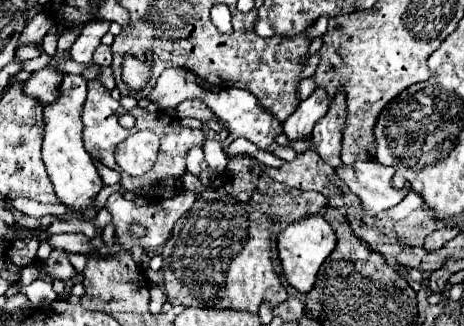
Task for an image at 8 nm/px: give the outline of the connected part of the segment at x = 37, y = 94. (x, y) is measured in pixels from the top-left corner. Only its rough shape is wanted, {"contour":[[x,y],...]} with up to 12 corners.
{"contour":[[53,66],[25,82],[25,94],[43,104],[57,98],[63,74]]}

